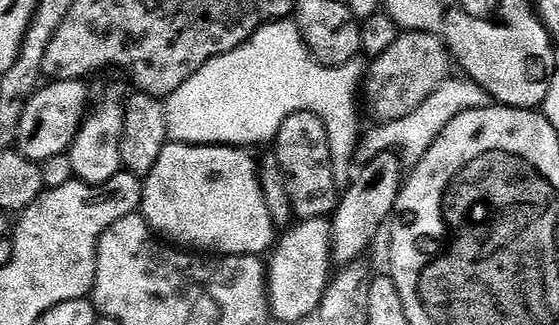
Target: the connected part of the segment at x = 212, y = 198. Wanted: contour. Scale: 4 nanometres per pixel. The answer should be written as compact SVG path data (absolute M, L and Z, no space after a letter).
M168 143L164 145L161 155L157 155L157 161L153 163L151 170L142 178L142 183L143 220L156 234L162 235L176 246L206 251L211 255L245 257L264 254L276 240L275 221L271 218L271 209L267 206L266 199L263 198L255 165L242 148L230 145Z

